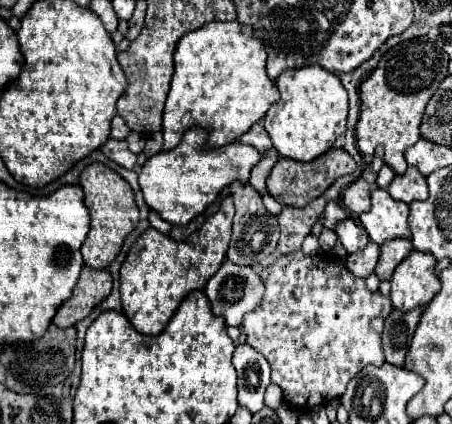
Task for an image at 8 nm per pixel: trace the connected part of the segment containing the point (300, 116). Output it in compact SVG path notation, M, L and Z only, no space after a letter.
M320 65L288 69L276 79L276 85L280 89L280 101L266 113L264 129L282 157L294 161L314 161L346 131L348 93L338 75Z

